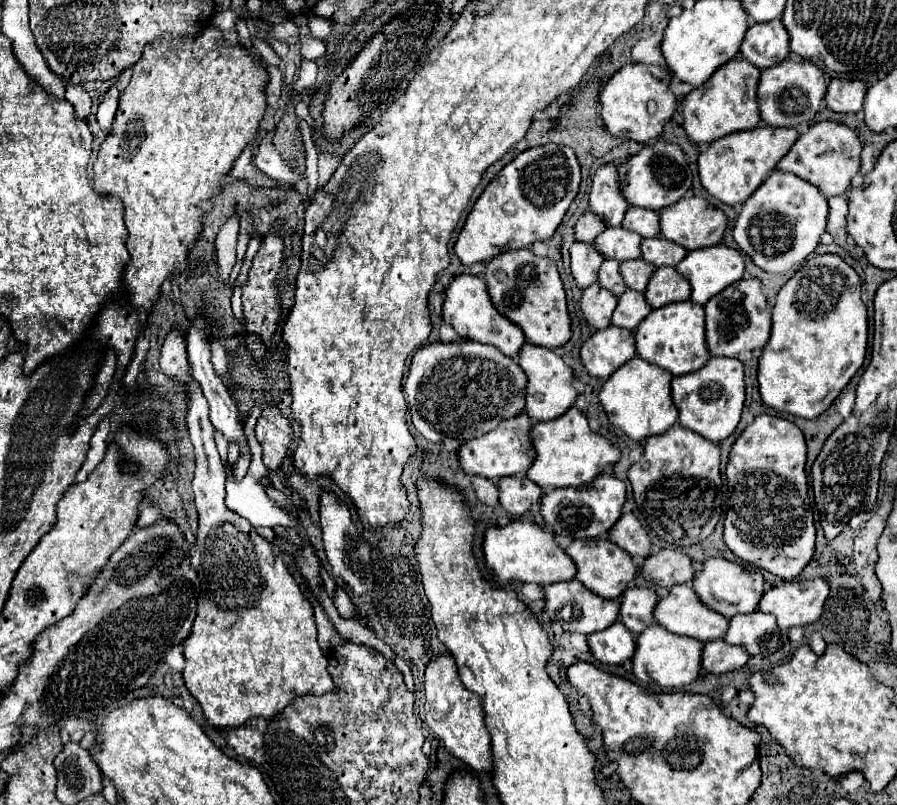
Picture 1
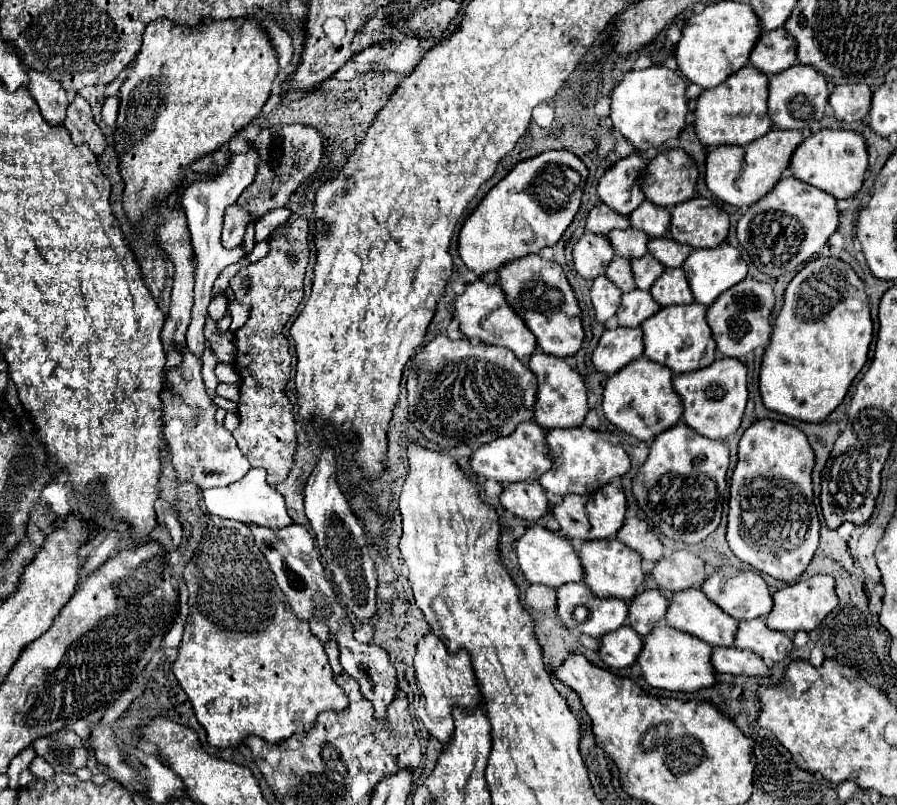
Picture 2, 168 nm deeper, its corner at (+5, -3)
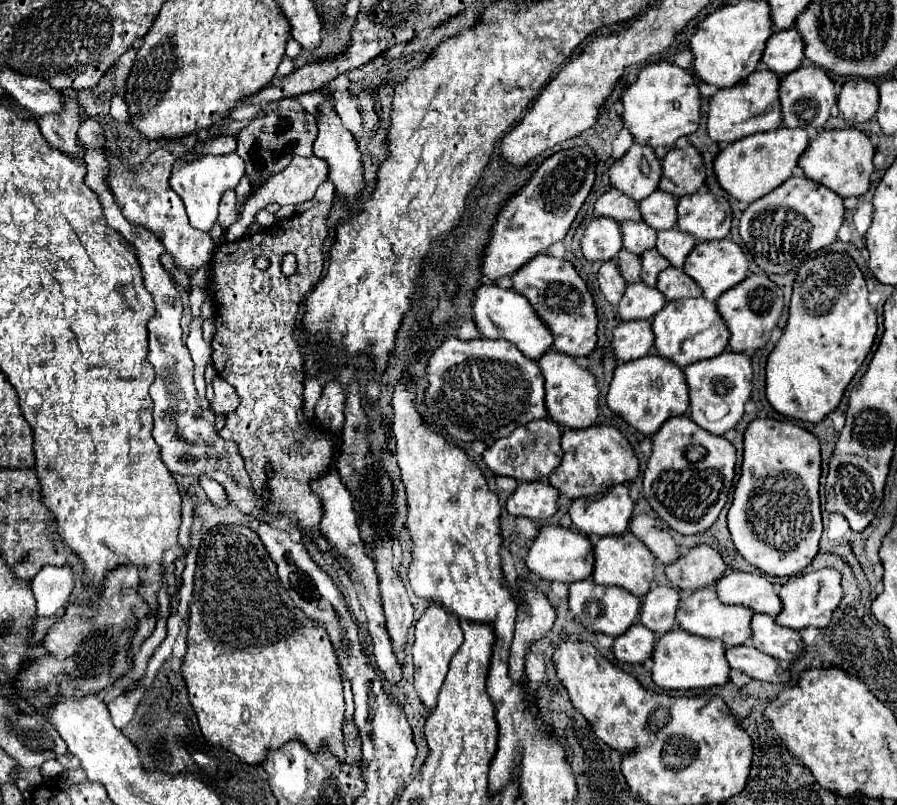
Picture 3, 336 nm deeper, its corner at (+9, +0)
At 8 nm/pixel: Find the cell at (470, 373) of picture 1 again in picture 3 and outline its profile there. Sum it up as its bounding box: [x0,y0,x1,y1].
[424,338,544,444]

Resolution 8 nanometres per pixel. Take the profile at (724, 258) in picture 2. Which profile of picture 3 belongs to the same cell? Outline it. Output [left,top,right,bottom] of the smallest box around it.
[684,240,748,300]

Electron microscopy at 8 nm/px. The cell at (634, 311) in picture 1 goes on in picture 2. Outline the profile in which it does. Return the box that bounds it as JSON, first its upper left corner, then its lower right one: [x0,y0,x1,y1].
[618,289,660,327]

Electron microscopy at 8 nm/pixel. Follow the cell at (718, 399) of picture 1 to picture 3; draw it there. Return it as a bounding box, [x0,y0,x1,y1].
[684,350,752,434]

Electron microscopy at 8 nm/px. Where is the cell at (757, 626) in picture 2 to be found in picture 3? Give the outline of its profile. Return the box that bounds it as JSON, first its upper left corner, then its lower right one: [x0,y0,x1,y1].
[750,614,804,662]

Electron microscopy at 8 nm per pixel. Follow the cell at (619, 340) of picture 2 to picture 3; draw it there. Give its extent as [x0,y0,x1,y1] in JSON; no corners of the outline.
[612,320,654,362]

